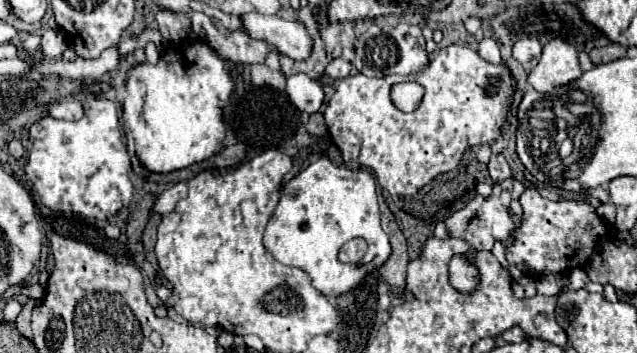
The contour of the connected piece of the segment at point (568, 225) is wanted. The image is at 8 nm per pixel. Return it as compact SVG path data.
M526 189L520 197L520 205L524 209L522 225L514 233L514 243L508 247L506 259L508 263L526 269L530 275L546 271L560 273L570 271L570 267L584 267L596 239L610 235L606 223L596 215L596 209L584 201L554 203L542 199L536 189Z

